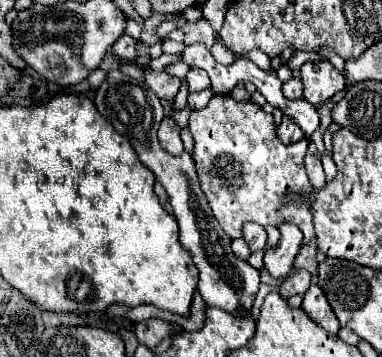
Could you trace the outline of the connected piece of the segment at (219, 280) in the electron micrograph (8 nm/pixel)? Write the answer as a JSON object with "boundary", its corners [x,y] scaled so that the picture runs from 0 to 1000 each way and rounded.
{"boundary":[[[291,196],[249,258],[249,297],[259,319],[301,353],[306,370],[338,387],[364,448],[390,476],[401,476],[406,499],[432,521],[442,566],[453,577],[453,599],[469,622],[474,689],[505,717],[505,739],[521,756],[521,818],[542,857],[579,863],[615,885],[631,880],[631,868],[652,880],[678,812],[678,756],[652,745],[652,734],[615,723],[599,661],[579,644],[573,622],[552,599],[537,543],[526,538],[505,443],[490,426],[479,426],[474,437],[442,437],[442,426],[421,415],[411,364],[427,331],[427,297],[406,258],[374,224],[348,224],[343,213],[317,207],[317,196]]]}

